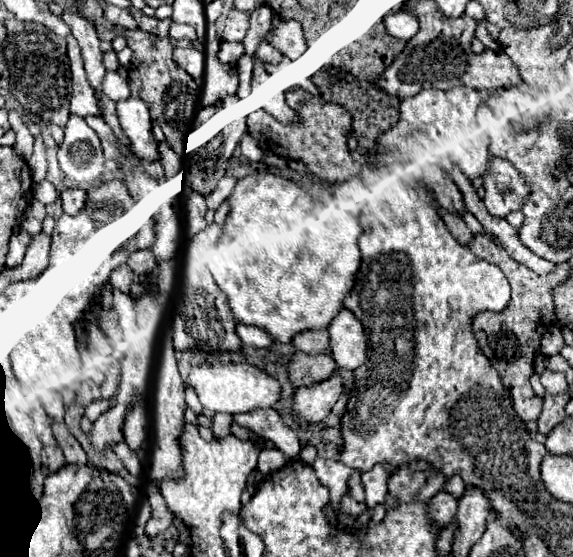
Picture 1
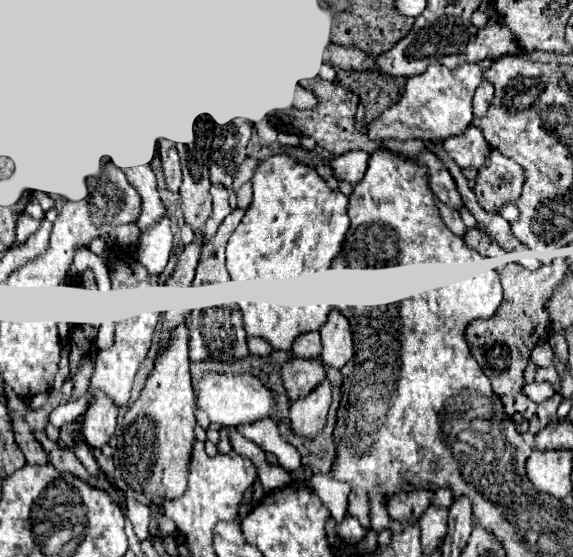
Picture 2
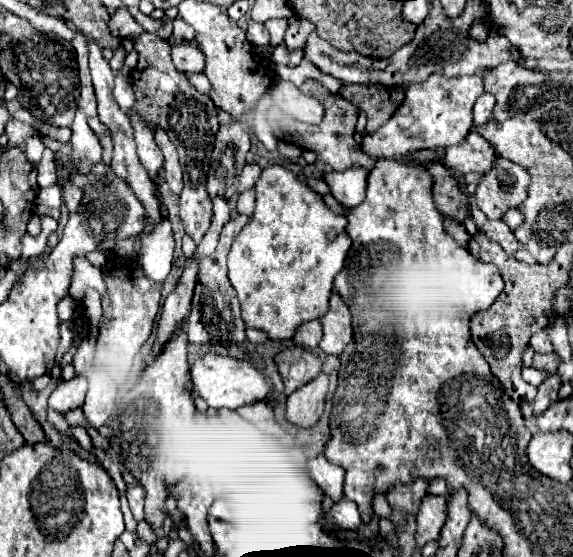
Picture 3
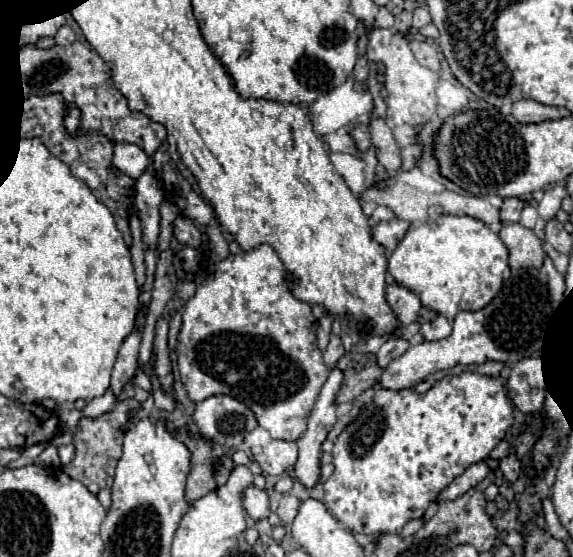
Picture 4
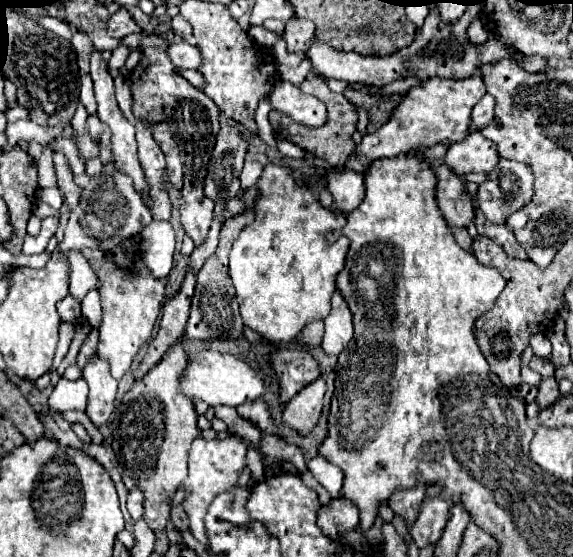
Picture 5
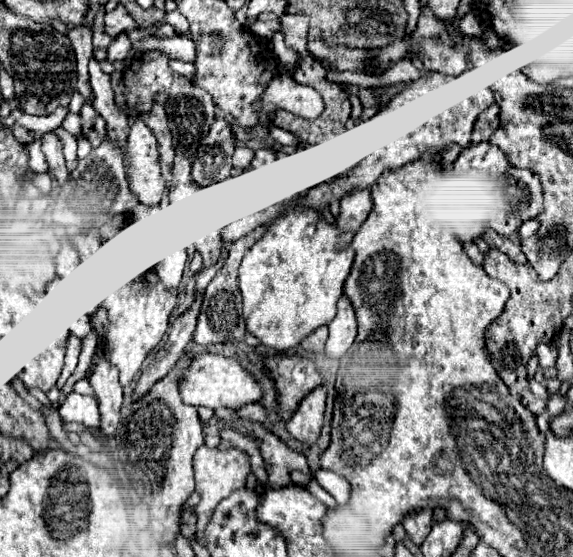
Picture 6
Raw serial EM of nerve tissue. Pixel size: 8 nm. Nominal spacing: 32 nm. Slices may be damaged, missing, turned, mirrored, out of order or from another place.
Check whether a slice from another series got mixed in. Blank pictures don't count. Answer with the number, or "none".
4

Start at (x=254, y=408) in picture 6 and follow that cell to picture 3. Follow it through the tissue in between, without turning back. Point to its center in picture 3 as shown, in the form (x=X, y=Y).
(x=260, y=414)

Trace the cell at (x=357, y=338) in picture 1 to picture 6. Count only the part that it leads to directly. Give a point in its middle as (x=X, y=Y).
(x=343, y=329)

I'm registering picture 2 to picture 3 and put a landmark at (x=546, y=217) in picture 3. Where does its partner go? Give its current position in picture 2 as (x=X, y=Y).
(x=546, y=214)

